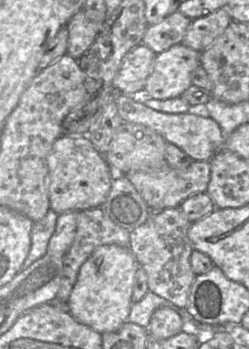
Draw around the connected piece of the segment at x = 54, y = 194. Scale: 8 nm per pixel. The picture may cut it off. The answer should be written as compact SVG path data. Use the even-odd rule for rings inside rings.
M60 136L47 156L47 166L50 209L59 215L102 207L117 174L87 136Z

